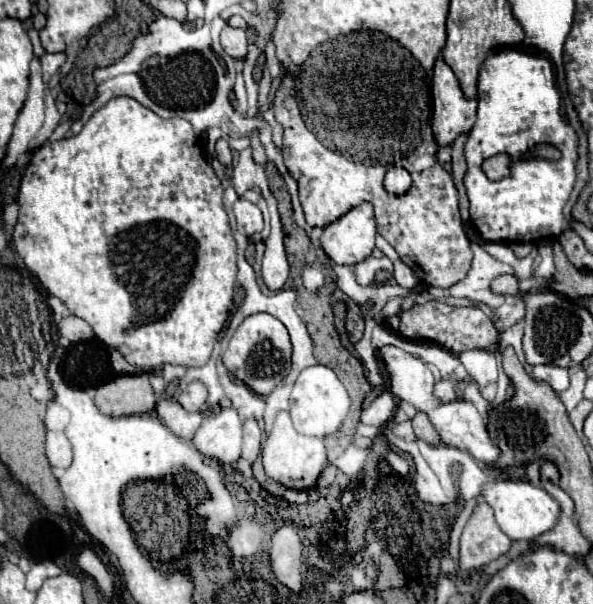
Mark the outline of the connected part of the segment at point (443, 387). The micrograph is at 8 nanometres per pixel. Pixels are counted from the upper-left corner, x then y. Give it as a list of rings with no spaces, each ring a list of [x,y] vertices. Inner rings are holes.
[[[442,379],[442,381],[436,383],[436,387],[434,387],[434,395],[436,395],[438,399],[442,399],[442,401],[454,401],[454,399],[458,397],[454,385],[452,385],[450,381],[446,381],[446,379]]]

